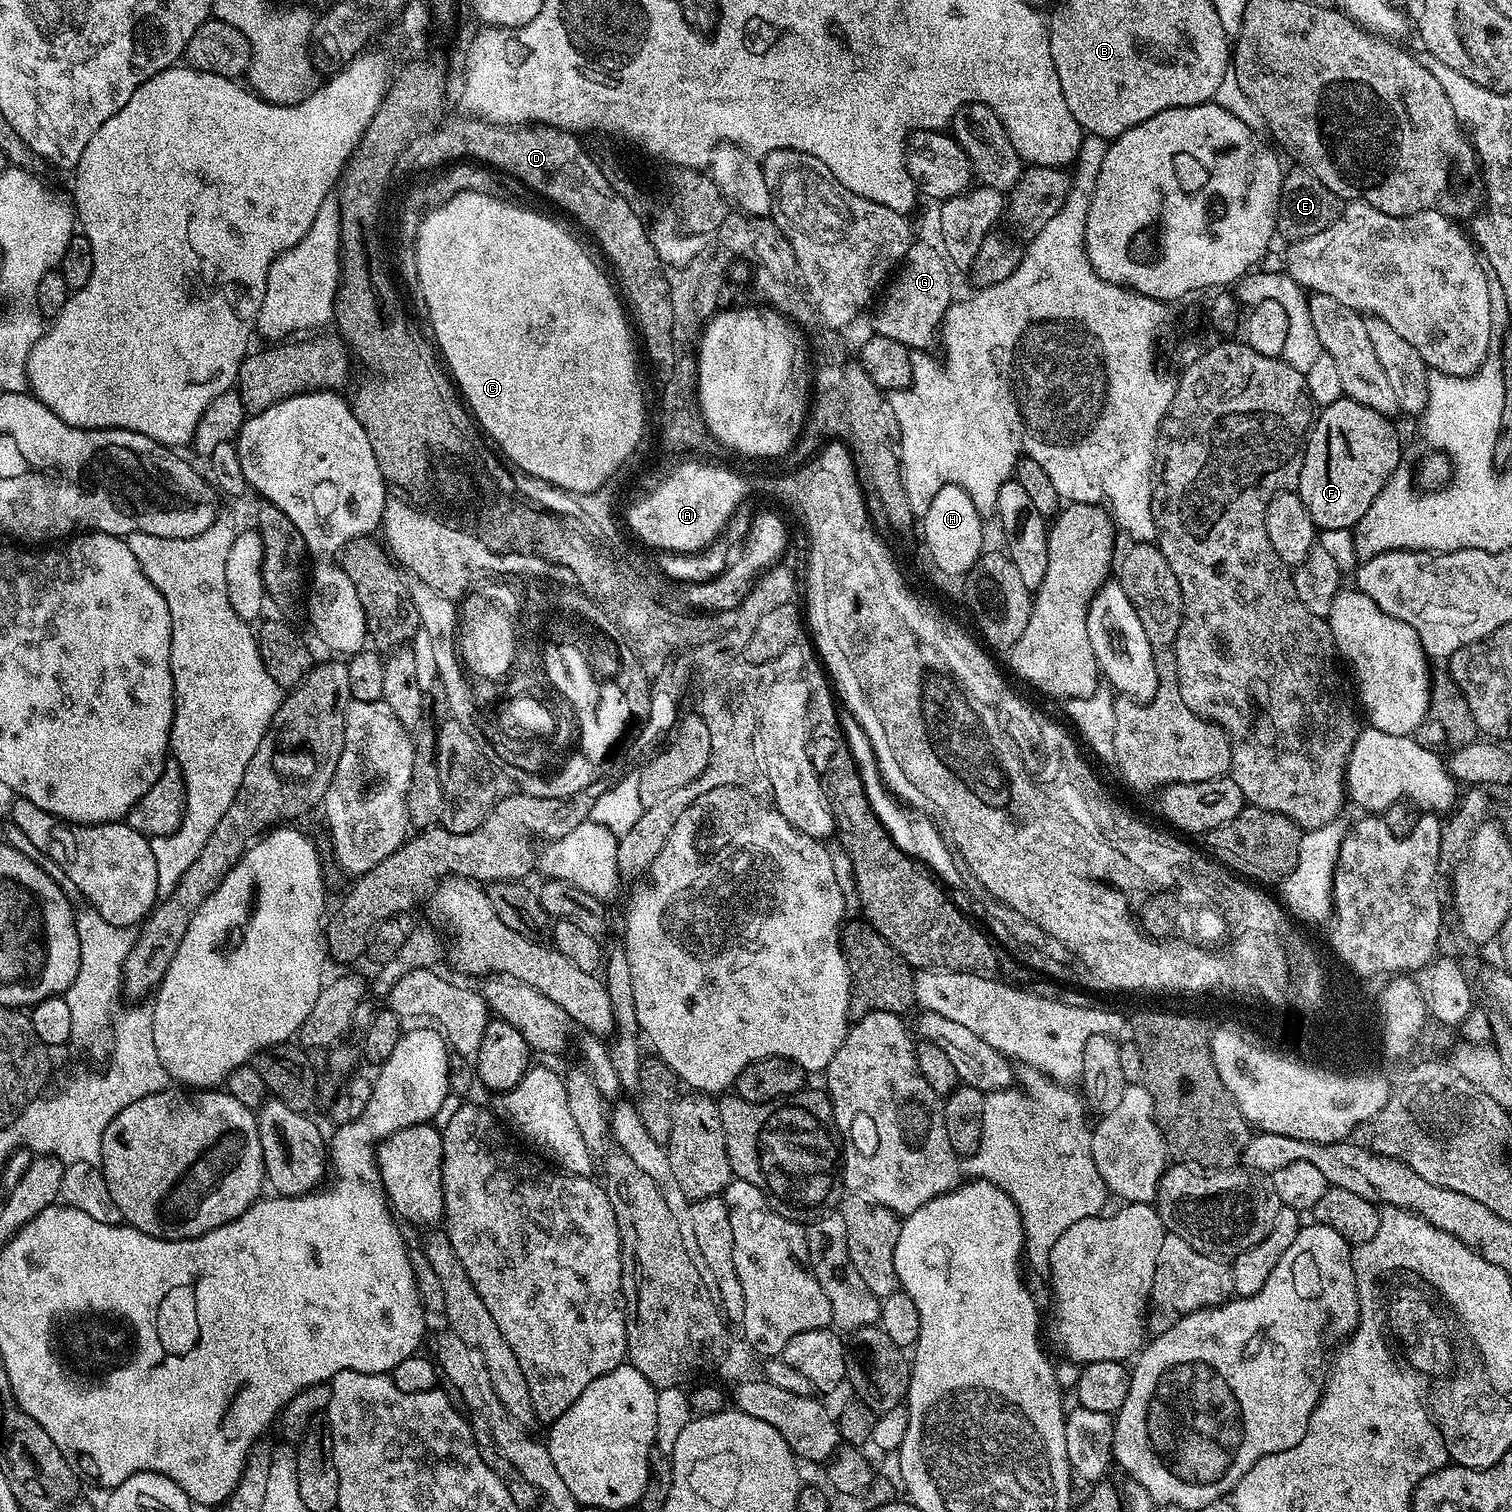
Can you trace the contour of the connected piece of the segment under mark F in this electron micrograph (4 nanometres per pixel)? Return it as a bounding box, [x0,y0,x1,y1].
[1298,398,1400,530]

